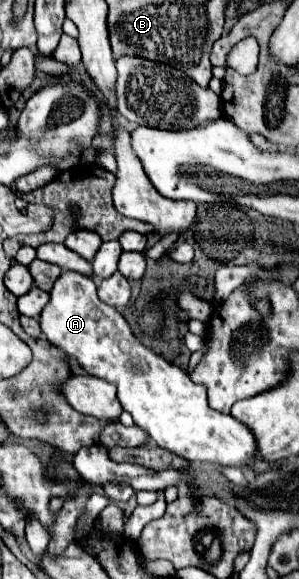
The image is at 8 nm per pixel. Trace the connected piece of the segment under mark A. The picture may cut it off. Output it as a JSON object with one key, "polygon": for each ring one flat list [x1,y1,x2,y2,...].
{"polygon":[[63,271,63,277,55,281,49,293,49,303,39,315,39,325,51,345,77,359,89,375,101,377,117,387,121,407,131,413,135,425,159,447,195,463,211,461,237,467,255,459,251,431,231,415,211,409,203,385,193,383,181,367,145,347,133,335,123,315,97,297,97,287,91,277]]}

